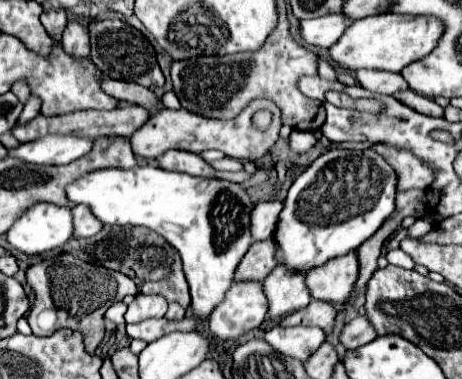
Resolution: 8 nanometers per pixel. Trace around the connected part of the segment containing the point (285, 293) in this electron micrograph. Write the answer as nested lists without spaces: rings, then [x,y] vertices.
[[[276,266],[264,280],[264,294],[268,298],[268,316],[282,318],[292,314],[310,302],[310,292],[302,272]]]

